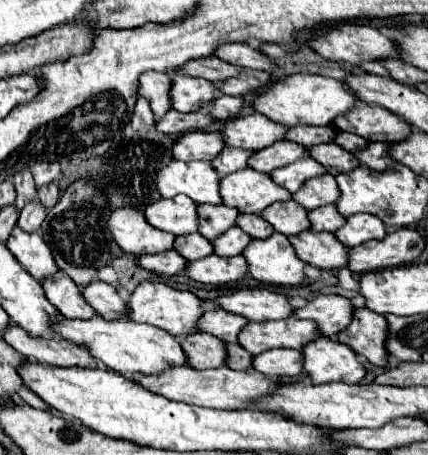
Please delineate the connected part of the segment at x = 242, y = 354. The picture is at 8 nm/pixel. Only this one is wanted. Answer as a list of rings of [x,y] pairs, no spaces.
[[[225,343],[225,347],[227,347],[227,361],[225,361],[227,367],[243,369],[243,371],[251,367],[253,357],[243,347],[239,347],[237,343]]]

